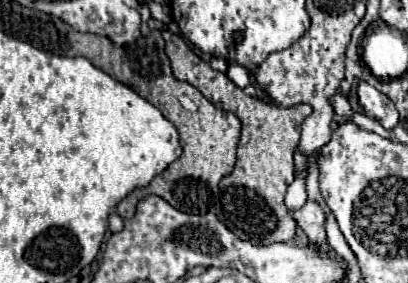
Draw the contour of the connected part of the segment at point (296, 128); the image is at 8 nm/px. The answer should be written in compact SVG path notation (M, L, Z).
M164 31L164 39L166 55L176 79L194 85L208 101L218 101L224 111L234 113L242 121L236 167L220 181L222 223L242 241L250 241L252 245L272 245L294 239L296 221L284 205L284 195L288 185L294 181L294 149L300 141L300 125L312 113L310 105L278 107L244 95L242 89L226 77L226 73L214 71L206 61L202 61L182 37Z

